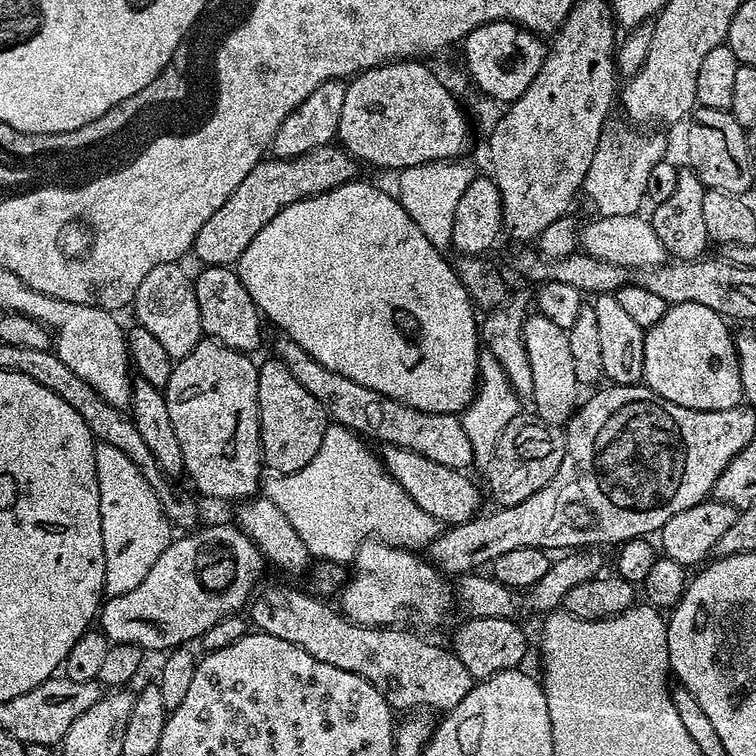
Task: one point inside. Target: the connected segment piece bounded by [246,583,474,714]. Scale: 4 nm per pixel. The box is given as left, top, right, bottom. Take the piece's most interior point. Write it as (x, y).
(413, 674)

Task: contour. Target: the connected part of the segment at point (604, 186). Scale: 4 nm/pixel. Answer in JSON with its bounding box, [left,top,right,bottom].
[583,127,666,217]

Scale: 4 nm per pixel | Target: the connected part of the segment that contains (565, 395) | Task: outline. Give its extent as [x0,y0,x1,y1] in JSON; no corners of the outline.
[522,312,580,425]

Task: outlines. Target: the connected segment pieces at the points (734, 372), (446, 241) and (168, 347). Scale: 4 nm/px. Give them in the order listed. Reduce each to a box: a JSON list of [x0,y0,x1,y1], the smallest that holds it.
[[644,302,744,410],[398,159,474,250],[130,263,202,362]]

